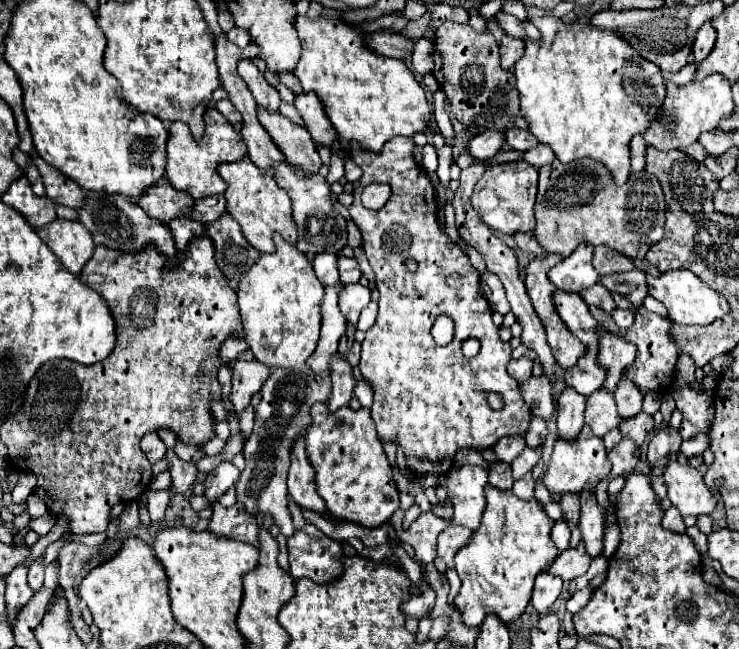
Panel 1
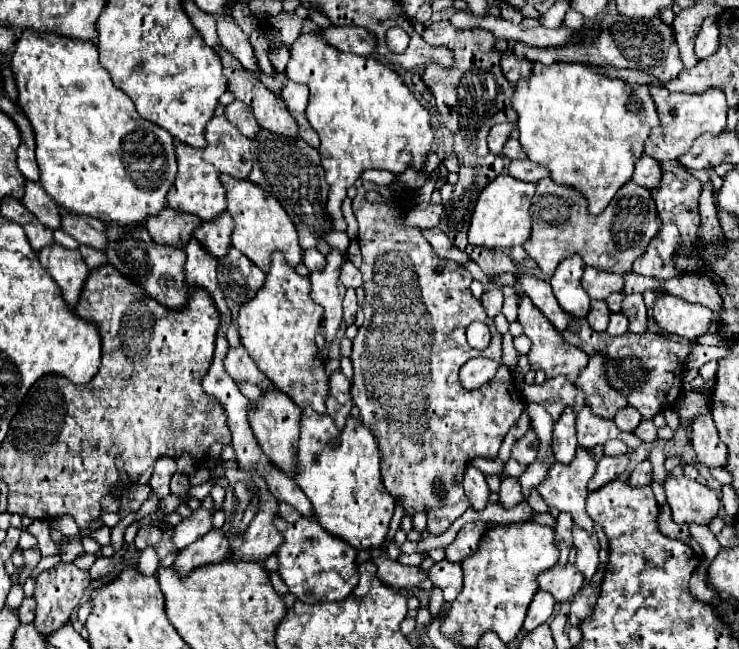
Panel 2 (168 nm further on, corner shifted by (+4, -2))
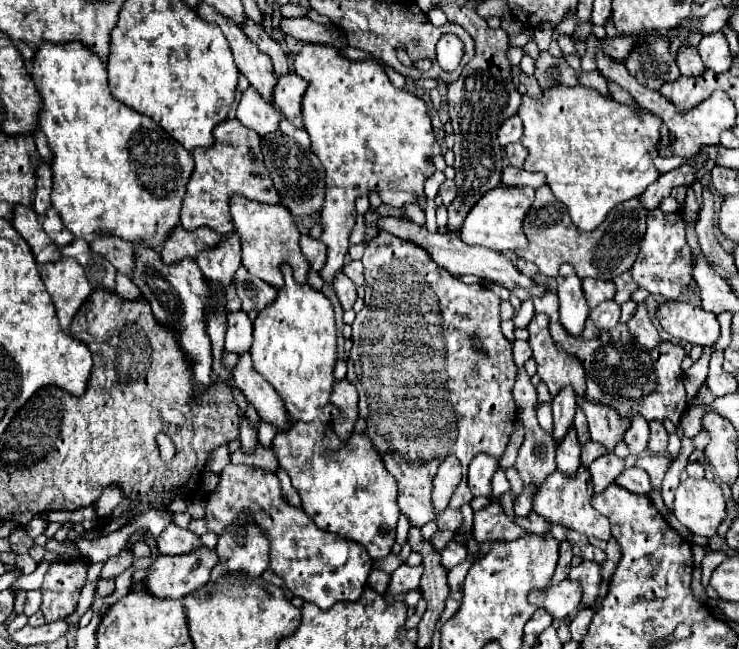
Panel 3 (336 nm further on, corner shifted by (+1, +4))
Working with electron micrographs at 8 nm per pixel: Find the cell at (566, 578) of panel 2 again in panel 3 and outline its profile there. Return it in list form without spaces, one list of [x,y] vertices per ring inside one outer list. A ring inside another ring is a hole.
[[[563,580],[561,584],[549,586],[543,592],[531,592],[529,600],[537,608],[543,606],[555,620],[563,620],[581,606],[581,586],[573,580]]]

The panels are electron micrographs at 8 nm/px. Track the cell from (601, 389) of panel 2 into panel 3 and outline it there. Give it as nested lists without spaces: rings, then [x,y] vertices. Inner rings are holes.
[[[579,398],[577,404],[589,420],[591,442],[599,442],[607,448],[607,452],[613,452],[613,448],[623,440],[627,432],[627,420],[623,420],[613,408],[589,402],[585,398]]]

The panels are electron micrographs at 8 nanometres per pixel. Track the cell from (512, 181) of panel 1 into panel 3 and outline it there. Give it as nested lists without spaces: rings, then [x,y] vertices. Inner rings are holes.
[[[499,186],[487,192],[467,214],[463,226],[459,228],[459,238],[465,244],[485,246],[495,252],[513,252],[519,248],[527,248],[527,238],[523,234],[523,218],[533,204],[535,190],[533,188],[507,188]]]

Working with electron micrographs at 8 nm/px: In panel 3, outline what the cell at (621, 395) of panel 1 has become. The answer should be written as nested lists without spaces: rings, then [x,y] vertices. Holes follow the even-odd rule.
[[[635,416],[627,434],[625,434],[625,444],[629,446],[629,452],[633,456],[641,456],[647,450],[649,442],[649,424],[643,420],[643,416]]]

